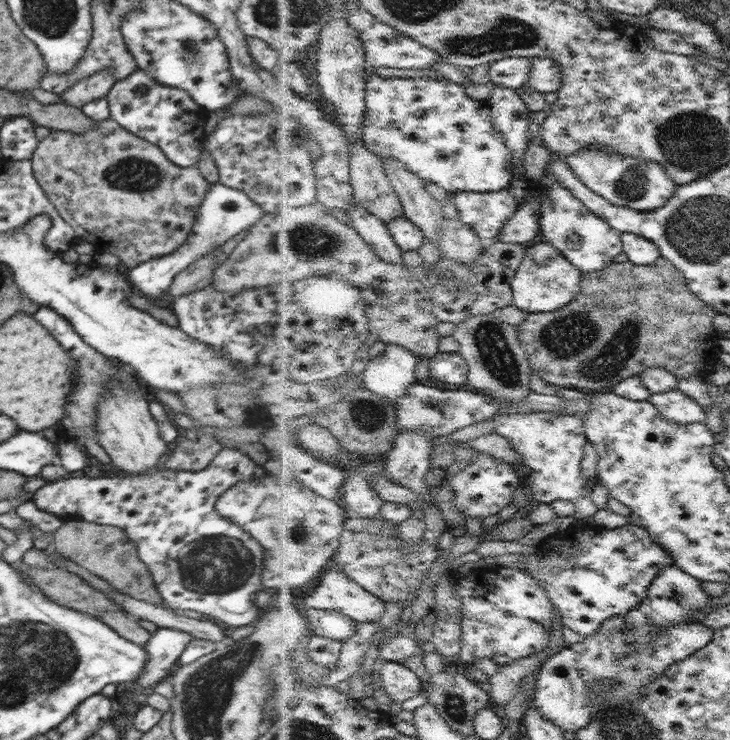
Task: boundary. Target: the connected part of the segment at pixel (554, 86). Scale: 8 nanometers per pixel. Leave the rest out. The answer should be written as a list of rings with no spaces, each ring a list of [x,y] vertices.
[[[534,57],[533,71],[527,85],[539,91],[540,94],[559,92],[565,80],[563,66],[552,57]]]

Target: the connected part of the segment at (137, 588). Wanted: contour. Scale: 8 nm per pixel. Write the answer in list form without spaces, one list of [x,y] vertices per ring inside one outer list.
[[[65,520],[63,525],[53,532],[53,549],[65,558],[83,566],[86,570],[90,570],[96,576],[105,579],[106,582],[109,582],[118,589],[120,593],[150,604],[162,605],[163,598],[156,588],[154,579],[149,573],[147,566],[139,559],[138,546],[129,541],[123,530],[124,528],[118,528],[108,524],[94,524],[94,522],[86,522],[85,520]]]

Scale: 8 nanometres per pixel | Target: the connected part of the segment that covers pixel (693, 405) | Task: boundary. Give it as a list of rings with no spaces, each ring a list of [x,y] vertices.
[[[681,387],[668,392],[654,394],[651,400],[672,422],[691,424],[704,422],[708,416],[708,408]]]

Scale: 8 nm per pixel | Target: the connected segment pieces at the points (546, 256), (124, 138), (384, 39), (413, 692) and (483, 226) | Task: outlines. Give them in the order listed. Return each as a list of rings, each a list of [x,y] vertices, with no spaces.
[[[539,239],[528,246],[527,255],[513,281],[514,304],[531,313],[554,312],[568,306],[582,293],[583,270],[554,243]]]
[[[111,118],[106,119],[98,123],[98,128],[88,130],[84,133],[73,133],[70,131],[50,130],[49,135],[39,142],[36,151],[32,158],[33,176],[36,178],[38,185],[47,197],[50,199],[51,204],[56,208],[59,216],[74,230],[77,232],[88,232],[88,240],[100,244],[96,249],[100,250],[102,246],[102,240],[104,244],[108,246],[108,251],[116,256],[119,256],[122,264],[126,264],[128,268],[134,268],[141,262],[146,262],[156,256],[162,256],[172,254],[176,252],[183,244],[186,244],[187,238],[193,229],[194,220],[196,219],[196,213],[198,213],[198,207],[204,200],[208,189],[210,189],[211,183],[205,180],[202,174],[197,170],[195,166],[188,166],[188,168],[181,168],[176,164],[170,162],[168,158],[159,150],[158,146],[146,142],[143,138],[137,137],[130,131],[127,131],[124,127],[118,126]]]
[[[349,2],[351,23],[361,32],[366,43],[368,67],[380,68],[427,68],[430,69],[438,62],[443,62],[443,56],[437,50],[431,49],[418,39],[405,35],[397,28],[382,22],[374,16],[366,7]]]
[[[386,662],[381,671],[381,678],[384,689],[397,703],[404,704],[423,694],[425,684],[422,678],[403,663]]]
[[[512,188],[500,192],[461,192],[456,195],[460,219],[472,226],[486,243],[499,241],[504,227],[522,207]]]

